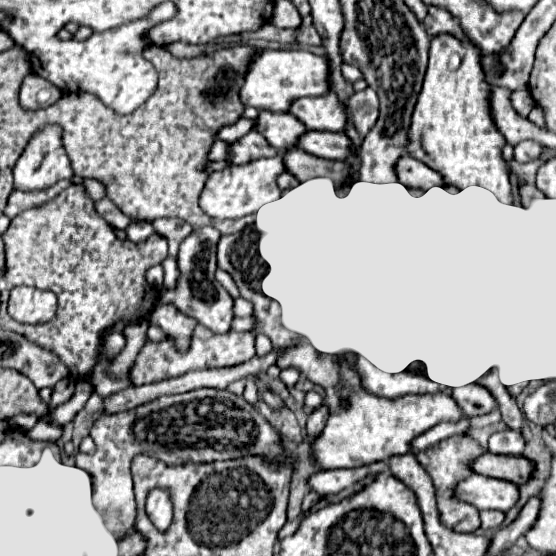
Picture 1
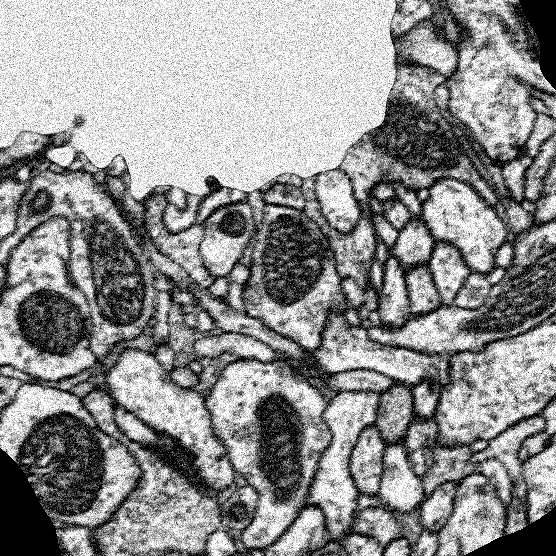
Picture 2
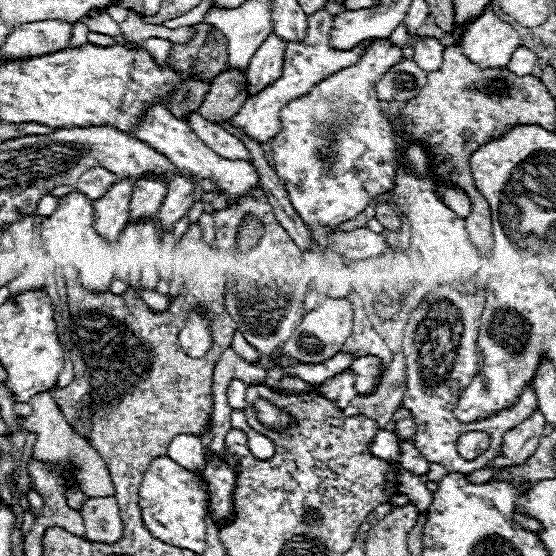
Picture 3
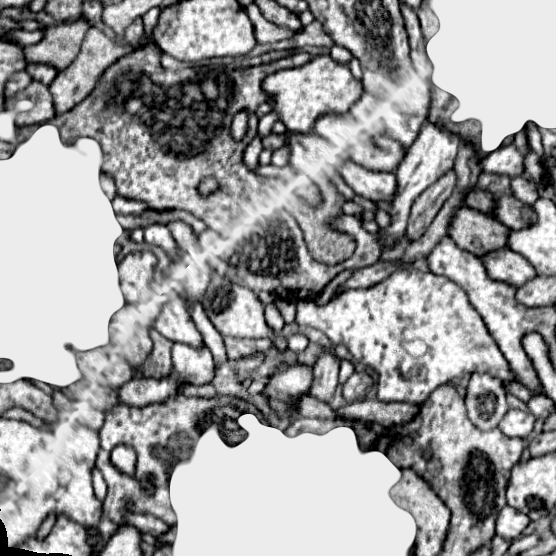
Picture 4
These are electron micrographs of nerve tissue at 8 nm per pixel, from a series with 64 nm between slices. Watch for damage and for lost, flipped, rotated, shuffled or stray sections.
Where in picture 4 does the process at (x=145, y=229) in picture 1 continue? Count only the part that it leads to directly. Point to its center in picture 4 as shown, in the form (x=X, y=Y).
(x=159, y=235)

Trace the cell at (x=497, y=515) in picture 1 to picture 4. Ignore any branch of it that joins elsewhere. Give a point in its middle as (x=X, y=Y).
(x=511, y=524)

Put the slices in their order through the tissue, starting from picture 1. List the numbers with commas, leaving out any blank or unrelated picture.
1, 2, 3, 4

